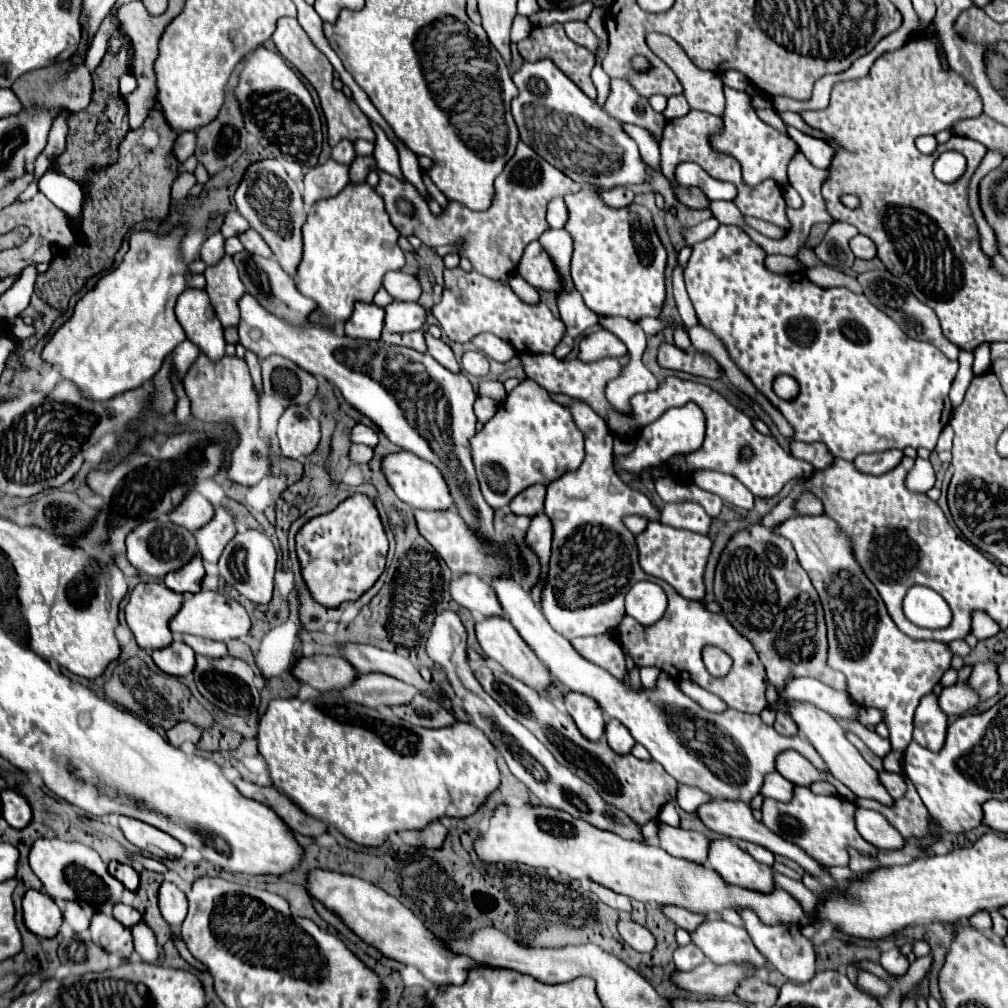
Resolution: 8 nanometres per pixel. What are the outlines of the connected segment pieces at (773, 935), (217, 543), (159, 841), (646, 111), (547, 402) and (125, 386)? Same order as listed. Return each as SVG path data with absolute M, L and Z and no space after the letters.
M749 909L739 911L739 915L743 917L747 933L751 935L755 947L763 953L763 957L767 957L767 961L777 971L781 971L787 979L791 979L795 983L807 983L807 981L813 979L813 975L815 975L815 949L813 949L813 963L807 961L807 955L801 955L801 953L805 953L805 941L809 943L809 939L805 939L799 933L799 927L787 927L787 925L773 925L771 927L771 925L763 925L759 921L759 917L753 911L749 911Z
M215 509L215 517L211 523L207 523L203 529L197 533L197 543L199 543L199 553L205 561L217 563L225 545L235 537L235 523L233 517L223 509Z
M119 817L119 827L125 833L127 841L131 841L135 847L161 857L161 859L171 859L171 857L181 857L185 851L185 845L179 843L175 837L163 833L161 829L155 829L143 821L135 821L133 817Z
M621 79L611 81L611 93L607 97L605 111L617 121L633 123L647 129L657 143L661 141L663 127L667 123L665 117L661 113L655 113L647 103L647 99L635 93L635 89L629 83Z
M531 379L521 381L507 395L507 399L497 409L497 413L483 425L483 429L477 431L477 435L471 439L471 453L473 453L473 463L477 469L479 483L483 487L483 497L493 509L503 509L505 505L509 505L509 501L517 493L531 487L533 483L547 485L549 481L557 479L559 475L573 471L573 469L579 469L583 455L585 455L583 453L583 435L575 427L569 409L551 401L547 391L541 389Z
M179 227L165 237L147 231L131 235L129 250L123 257L123 263L115 271L103 275L97 285L87 291L83 299L77 301L73 315L55 331L55 335L43 347L41 359L57 367L61 379L71 381L89 401L109 401L129 389L141 387L161 369L171 349L185 341L185 331L175 317L175 301L189 287L203 289L205 277L193 275L179 257L179 243L183 239L183 231L185 229Z

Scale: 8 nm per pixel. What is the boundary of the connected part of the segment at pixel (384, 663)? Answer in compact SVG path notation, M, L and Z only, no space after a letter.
M353 643L339 649L339 653L347 657L349 663L355 665L355 669L359 669L359 673L385 673L415 685L423 693L429 693L429 695L435 693L433 683L427 683L419 675L419 671L411 665L411 661L407 661L397 653L389 653L371 645L353 645Z

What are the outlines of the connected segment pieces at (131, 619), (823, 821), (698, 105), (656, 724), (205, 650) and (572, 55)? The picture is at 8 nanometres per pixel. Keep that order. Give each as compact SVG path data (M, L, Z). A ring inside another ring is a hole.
M139 583L133 589L131 599L125 607L125 619L141 649L155 651L155 649L163 649L163 647L171 645L173 633L169 631L169 621L181 609L181 603L183 603L183 597L179 593L173 593L171 589L167 589L161 583Z
M795 787L795 795L789 803L765 799L761 813L767 829L779 833L785 841L807 849L815 861L823 861L823 865L830 867L847 866L851 859L849 849L857 849L867 857L877 857L879 849L865 841L855 827L855 809L855 803L841 795L813 795L809 787Z
M651 33L647 35L647 45L679 77L683 85L683 95L691 109L707 111L713 115L723 113L725 109L723 81L717 73L703 71L697 65L693 65L693 61L683 53L683 49L675 41L671 41L667 35Z
M495 577L491 579L491 587L505 611L505 617L519 631L525 643L535 651L535 655L551 669L551 673L571 691L595 697L603 713L621 721L629 729L631 737L641 743L677 783L699 787L715 799L739 799L749 803L759 793L763 777L775 771L777 755L787 749L805 747L809 761L817 769L830 773L824 760L805 737L783 737L773 727L765 725L759 715L735 709L709 713L685 693L681 693L677 683L667 673L661 673L655 691L633 691L627 683L617 681L605 669L583 659L565 637L553 631L541 609L531 601L529 593L521 589L515 579Z
M181 635L183 641L199 655L205 657L225 657L227 655L227 647L221 641L213 641L213 639L205 639L205 637L197 637L197 635Z
M553 23L549 27L535 27L531 31L531 35L519 43L519 51L523 55L525 61L539 61L539 59L551 59L587 97L595 99L597 91L595 85L591 81L591 69L595 67L595 55L587 49L581 47L577 43L573 43L567 35L565 35L564 27L561 23Z

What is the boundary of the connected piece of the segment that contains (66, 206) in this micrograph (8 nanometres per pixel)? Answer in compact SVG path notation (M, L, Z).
M47 171L43 177L37 179L37 187L39 193L43 193L55 207L65 211L71 219L75 219L81 213L81 201L83 201L81 185L67 179L65 175Z

